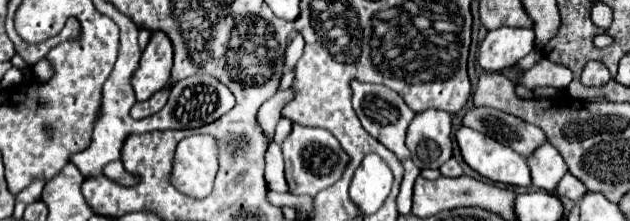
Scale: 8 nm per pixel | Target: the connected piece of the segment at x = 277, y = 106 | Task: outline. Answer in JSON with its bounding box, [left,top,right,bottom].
[257,89,291,141]

